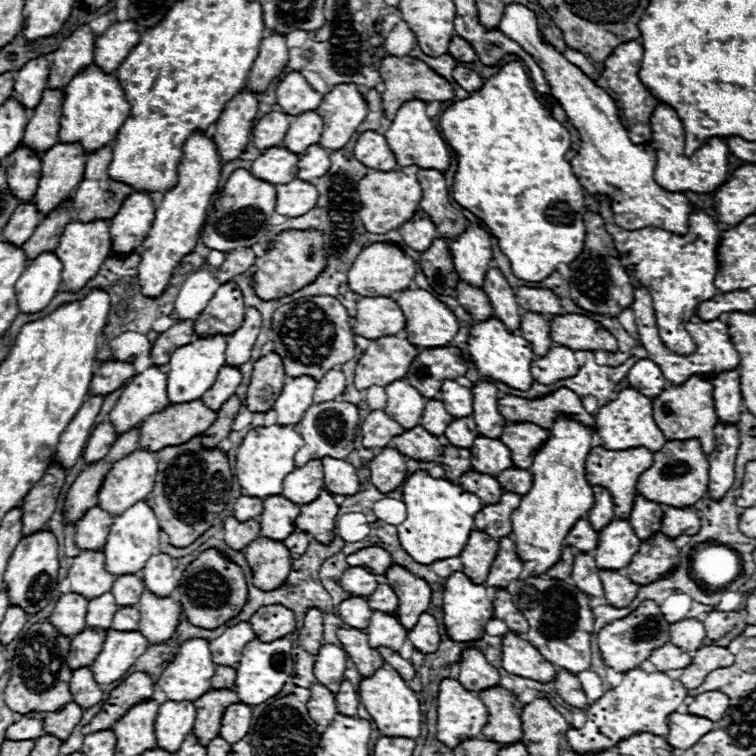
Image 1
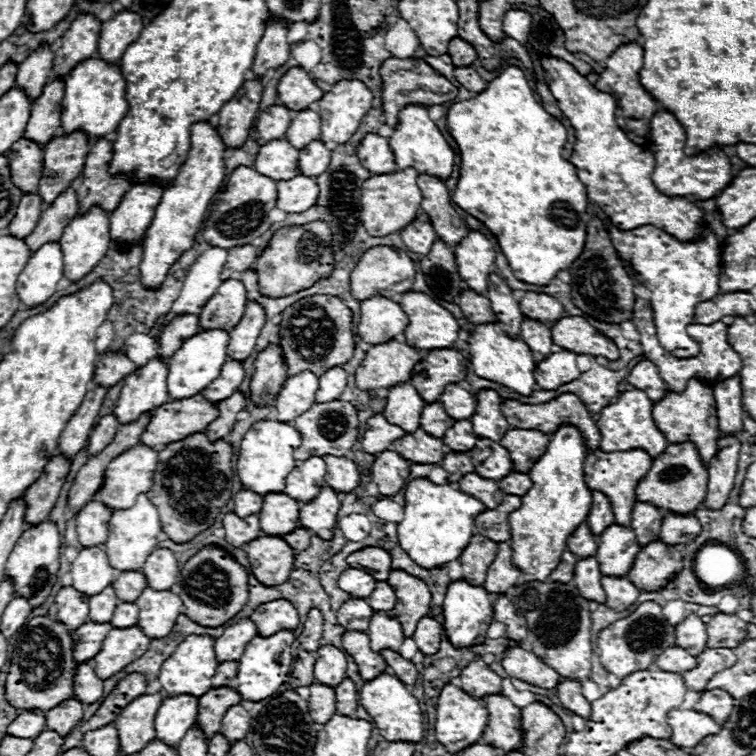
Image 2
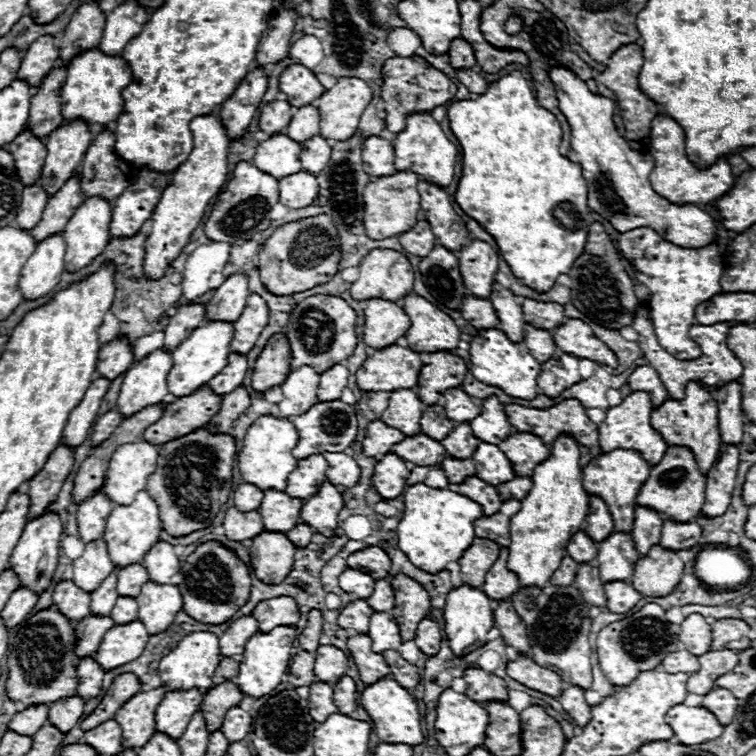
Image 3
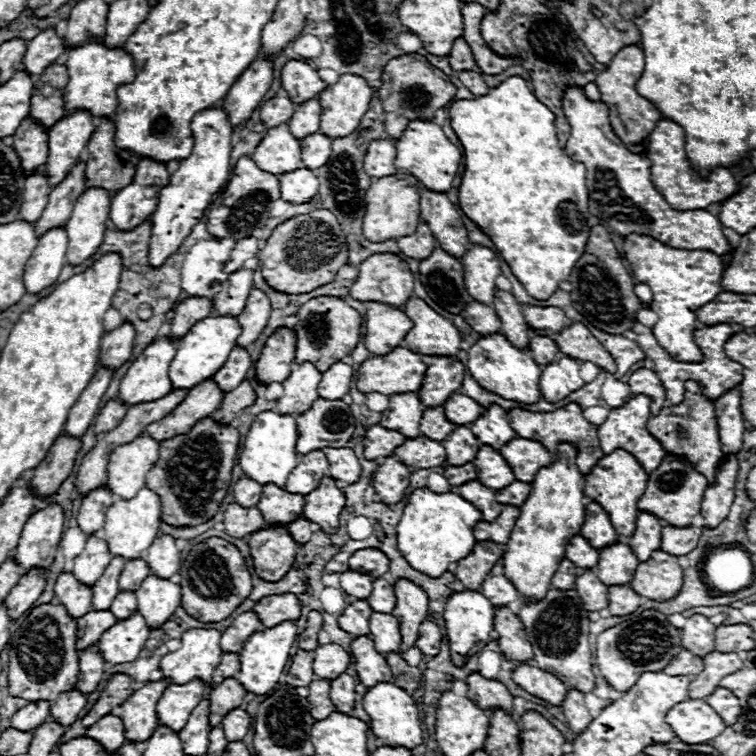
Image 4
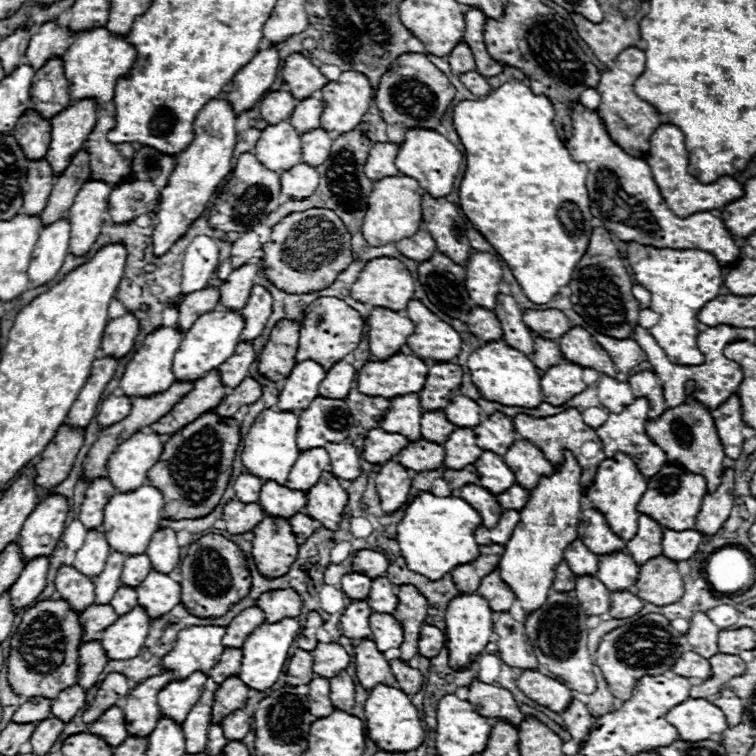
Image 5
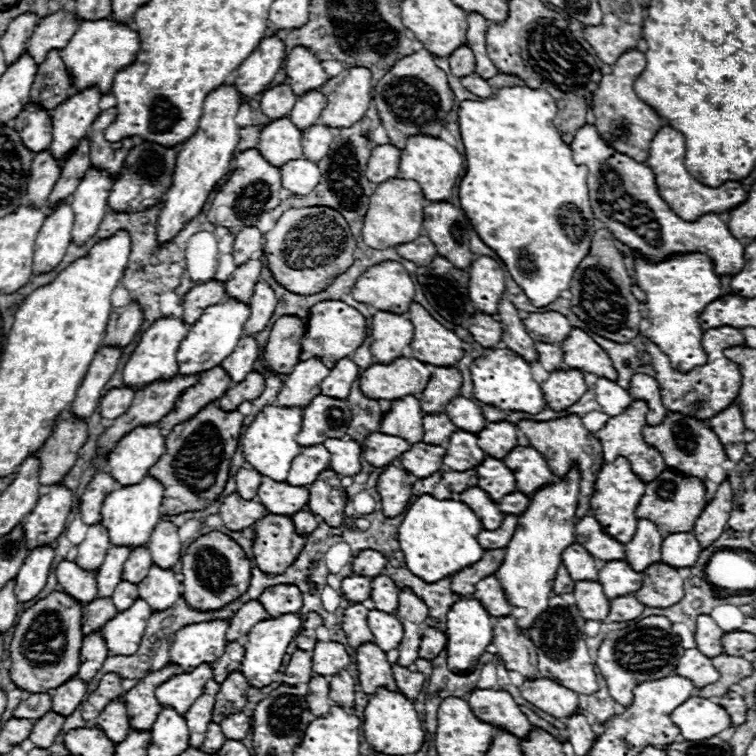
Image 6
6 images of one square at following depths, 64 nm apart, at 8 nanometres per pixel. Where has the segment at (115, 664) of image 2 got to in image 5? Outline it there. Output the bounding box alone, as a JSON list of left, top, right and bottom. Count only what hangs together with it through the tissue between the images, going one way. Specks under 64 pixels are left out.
[100,606,150,660]

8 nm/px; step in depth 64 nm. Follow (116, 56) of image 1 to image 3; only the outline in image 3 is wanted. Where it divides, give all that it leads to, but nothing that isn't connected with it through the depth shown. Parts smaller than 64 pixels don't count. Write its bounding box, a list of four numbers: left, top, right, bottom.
[98,2,148,56]

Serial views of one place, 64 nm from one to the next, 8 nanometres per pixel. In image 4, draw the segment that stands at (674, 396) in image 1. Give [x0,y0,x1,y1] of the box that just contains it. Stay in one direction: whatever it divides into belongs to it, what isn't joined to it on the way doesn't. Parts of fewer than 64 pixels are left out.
[648,380,724,482]

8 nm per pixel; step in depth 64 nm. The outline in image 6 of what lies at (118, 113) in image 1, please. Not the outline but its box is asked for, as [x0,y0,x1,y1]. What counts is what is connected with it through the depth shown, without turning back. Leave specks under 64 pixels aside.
[60,18,140,96]

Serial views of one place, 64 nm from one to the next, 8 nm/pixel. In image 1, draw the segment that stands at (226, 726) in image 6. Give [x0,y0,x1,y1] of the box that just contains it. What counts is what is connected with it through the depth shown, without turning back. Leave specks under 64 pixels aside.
[220,702,252,744]

